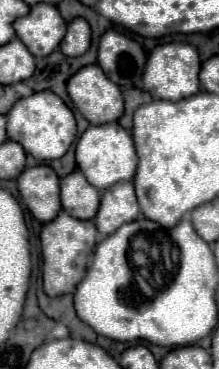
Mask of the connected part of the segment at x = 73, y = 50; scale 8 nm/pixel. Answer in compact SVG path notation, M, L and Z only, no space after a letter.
M78 17L68 25L68 33L64 35L60 49L66 57L80 57L90 47L90 25L86 19Z

